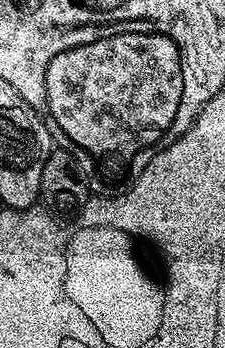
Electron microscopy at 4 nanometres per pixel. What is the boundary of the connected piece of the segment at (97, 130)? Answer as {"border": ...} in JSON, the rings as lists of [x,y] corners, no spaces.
{"border":[[[124,32],[55,54],[55,58],[51,58],[51,66],[47,66],[45,85],[49,115],[59,122],[67,138],[83,146],[83,150],[87,150],[102,169],[121,172],[144,148],[152,149],[152,144],[161,135],[164,137],[172,126],[183,94],[181,55],[175,42],[163,34]]]}

